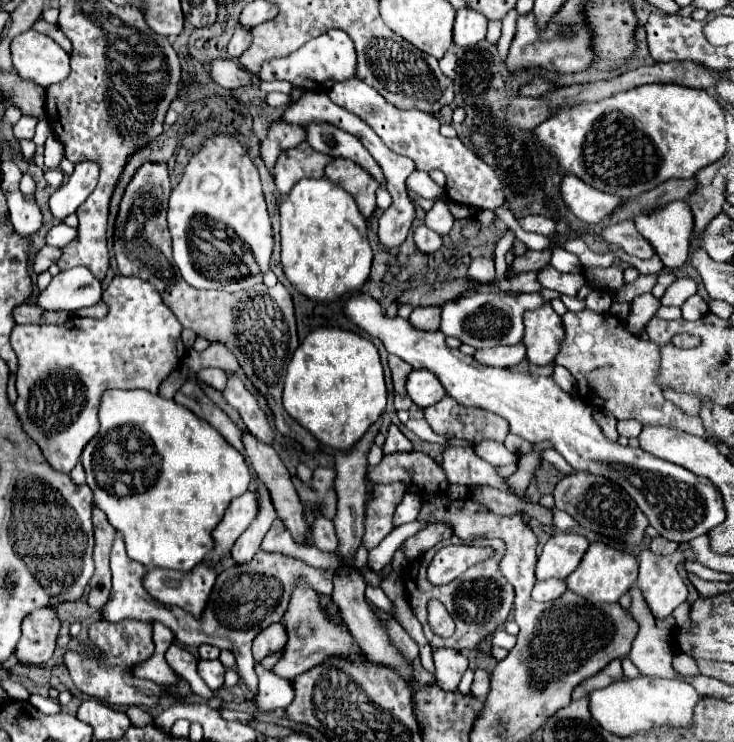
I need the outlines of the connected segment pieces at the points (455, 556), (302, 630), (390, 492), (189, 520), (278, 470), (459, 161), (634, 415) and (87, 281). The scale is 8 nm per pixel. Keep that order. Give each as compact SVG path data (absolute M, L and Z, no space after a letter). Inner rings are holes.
M448 545L442 547L430 567L428 567L428 581L432 585L446 585L462 575L472 565L492 557L492 549L476 547L476 545Z
M304 583L298 585L292 593L290 607L284 615L284 625L286 625L286 631L288 631L286 651L284 651L282 659L272 667L272 673L276 673L278 677L292 681L296 675L316 667L322 659L336 657L336 655L354 659L354 655L358 655L358 647L354 645L352 635L342 625L338 625L338 623L334 623L326 617L326 613L322 611L318 593Z
M390 483L390 485L374 485L374 497L366 505L366 533L362 545L366 549L376 547L392 529L392 515L396 505L402 501L406 493L404 483Z
M110 389L110 391L106 391L102 395L102 401L100 401L100 433L84 447L84 451L82 451L82 465L84 465L84 471L86 471L86 481L88 481L90 489L94 491L96 507L100 507L106 513L110 525L124 535L128 557L138 561L138 563L142 563L144 567L154 565L154 567L166 567L166 569L178 569L178 571L194 569L212 551L214 541L212 541L210 533L218 525L218 521L224 517L226 507L230 505L230 501L234 497L246 493L248 485L250 485L250 469L248 469L246 461L242 459L242 455L232 445L228 445L228 441L212 425L208 425L206 421L196 417L184 405L178 405L174 399L164 399L164 397L152 395L148 391L118 391L118 389ZM120 427L122 427L122 431L136 431L136 439L134 439L136 447L128 447L128 441L122 441L118 437Z
M248 431L244 433L244 447L246 447L246 453L248 453L248 459L250 459L250 465L252 469L256 471L258 479L264 481L264 485L270 489L270 495L272 495L272 503L276 507L276 513L278 517L284 521L284 525L290 529L290 533L294 535L294 539L300 543L300 545L306 545L306 535L308 535L308 527L306 527L306 521L304 521L304 505L302 501L298 499L298 493L294 489L294 483L290 479L290 473L288 469L284 467L284 463L280 461L278 453L274 451L274 447L266 445L266 443L260 443L254 435L250 435Z
M358 79L336 83L328 95L336 105L364 119L394 153L410 157L416 163L416 169L440 169L446 175L446 195L450 197L450 201L488 211L494 211L504 203L502 181L498 179L494 169L490 169L480 157L476 157L474 151L470 151L458 137L448 139L440 135L440 121L434 115L418 109L398 109L390 105L384 97L380 97L376 89L368 87Z
M590 309L578 313L566 313L564 339L560 351L554 357L554 365L566 367L576 383L576 393L590 407L604 407L616 419L636 419L642 425L666 425L684 433L704 437L700 417L684 415L676 405L662 397L662 389L656 385L658 375L658 347L652 341L640 341L630 335L622 321L608 313L596 313ZM582 337L590 337L588 345L582 345Z
M72 267L52 277L50 285L40 291L34 303L42 311L76 311L102 299L100 281L86 267Z

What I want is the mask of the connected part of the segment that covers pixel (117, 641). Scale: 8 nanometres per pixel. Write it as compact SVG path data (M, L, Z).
M122 619L114 625L110 621L98 621L98 623L90 625L90 643L100 653L98 657L78 653L78 651L66 651L64 653L64 661L66 661L66 667L70 671L70 677L82 693L86 693L90 697L98 697L110 705L144 705L144 707L156 707L158 705L158 697L166 689L152 683L152 681L136 679L130 673L130 669L136 663L146 661L154 653L152 623Z

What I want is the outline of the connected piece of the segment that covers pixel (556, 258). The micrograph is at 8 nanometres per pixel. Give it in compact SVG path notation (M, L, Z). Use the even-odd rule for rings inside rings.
M552 247L552 257L550 257L550 265L556 267L562 273L582 273L582 263L576 255L568 253L562 247Z

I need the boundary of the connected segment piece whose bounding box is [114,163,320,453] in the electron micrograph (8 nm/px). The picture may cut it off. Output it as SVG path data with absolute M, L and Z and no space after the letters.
M144 163L134 173L132 181L126 185L126 191L122 195L120 209L116 215L116 223L114 223L114 255L116 255L120 275L134 275L134 277L150 281L158 289L162 301L176 315L176 319L180 321L182 327L192 329L196 335L202 335L208 341L224 341L232 349L232 353L238 357L238 363L244 369L244 373L258 387L258 391L266 397L266 401L274 413L276 431L302 443L306 453L318 453L320 443L312 437L312 433L308 433L302 425L298 425L298 421L294 421L282 407L282 387L284 387L286 367L298 347L296 317L294 317L294 305L292 305L290 293L286 291L286 287L282 283L278 283L272 289L268 289L262 283L250 291L242 291L242 293L234 293L234 295L224 293L224 291L200 291L200 289L190 287L180 277L178 267L172 261L172 243L170 243L170 233L168 233L168 225L166 225L166 207L168 207L170 191L172 191L172 187L170 187L170 175L168 175L166 163Z

